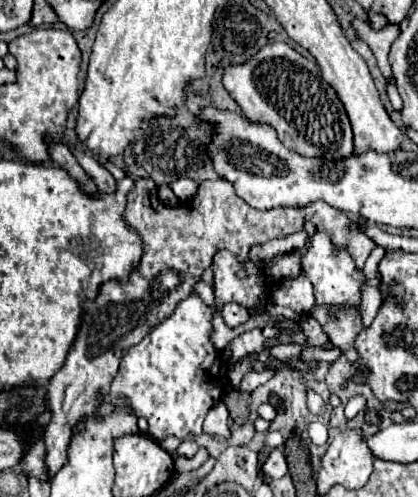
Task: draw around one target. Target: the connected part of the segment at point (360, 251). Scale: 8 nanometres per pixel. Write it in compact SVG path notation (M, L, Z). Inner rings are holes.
M223 177L215 181L203 181L197 195L181 207L165 207L157 197L157 185L151 179L139 179L135 189L127 193L125 205L125 223L141 237L143 255L139 265L131 271L125 283L107 281L101 285L95 299L85 299L81 303L81 327L69 349L65 365L51 377L47 385L51 421L45 433L47 457L45 465L53 477L67 461L67 445L75 433L75 423L93 413L97 399L109 391L113 377L117 375L121 357L137 345L155 325L173 315L175 307L189 295L193 295L197 281L203 271L213 265L213 255L221 249L231 251L241 263L249 261L249 249L253 245L267 243L269 239L287 237L291 233L303 231L303 225L309 221L317 231L329 233L337 249L345 245L353 257L357 269L363 269L365 259L375 249L375 241L365 235L365 231L347 217L347 213L327 205L325 201L311 203L301 209L269 209L259 211L251 209ZM175 271L179 281L177 285L163 287L165 273Z

